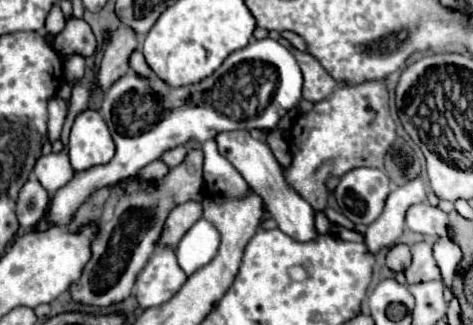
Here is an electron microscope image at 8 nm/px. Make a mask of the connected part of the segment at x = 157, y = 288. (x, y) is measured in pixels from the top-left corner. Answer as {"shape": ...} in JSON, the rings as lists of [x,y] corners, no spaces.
{"shape":[[[156,248],[144,265],[142,273],[136,277],[134,294],[140,307],[156,307],[166,303],[186,281],[186,273],[178,265],[175,251]]]}

